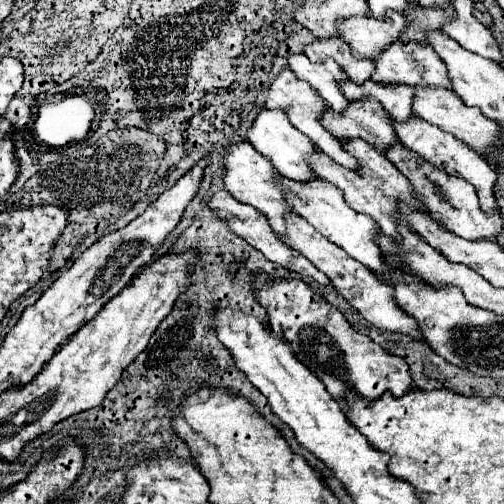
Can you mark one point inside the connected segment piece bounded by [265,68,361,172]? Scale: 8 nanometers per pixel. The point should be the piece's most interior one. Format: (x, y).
(305, 108)

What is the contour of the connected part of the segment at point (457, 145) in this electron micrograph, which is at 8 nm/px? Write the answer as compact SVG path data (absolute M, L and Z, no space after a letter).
M417 116L411 118L411 122L403 122L403 124L393 122L393 126L395 126L397 136L399 136L403 146L407 146L409 150L417 152L427 162L431 162L435 168L447 172L449 176L457 176L457 178L463 178L465 182L473 184L475 190L477 190L479 202L481 202L481 210L487 212L489 216L491 214L499 214L499 206L497 206L497 198L495 198L497 172L477 152L471 152L471 148L467 148L467 144L455 140L455 136L443 132L441 128L435 128L433 124L427 124L425 120L417 118Z

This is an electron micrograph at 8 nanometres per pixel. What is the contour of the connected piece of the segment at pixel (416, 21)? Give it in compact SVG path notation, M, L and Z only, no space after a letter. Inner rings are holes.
M415 6L415 8L411 8L411 12L407 12L407 18L409 18L411 28L407 28L407 32L403 32L401 40L403 42L419 42L419 44L427 44L429 30L441 32L443 26L451 22L451 14L447 14L443 8Z

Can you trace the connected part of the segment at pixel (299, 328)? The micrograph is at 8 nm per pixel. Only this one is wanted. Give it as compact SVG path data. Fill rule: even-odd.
M271 276L255 278L255 298L269 312L271 332L291 346L291 352L319 376L339 404L345 402L347 388L369 402L377 400L385 390L399 398L413 388L413 378L403 358L385 352L371 338L355 332L345 316L315 294L303 280L271 278L273 284L269 284L269 278Z

